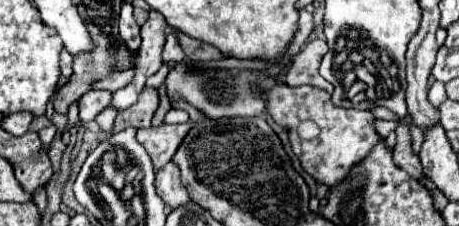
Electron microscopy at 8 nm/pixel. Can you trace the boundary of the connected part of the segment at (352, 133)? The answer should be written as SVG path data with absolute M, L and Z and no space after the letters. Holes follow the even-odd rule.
M272 84L270 88L266 88L262 92L262 96L266 98L266 106L268 106L268 114L272 116L272 120L276 124L280 124L282 128L288 130L290 134L290 144L294 154L300 158L302 168L318 182L326 184L326 186L334 186L340 180L346 178L350 166L356 160L362 160L372 144L378 140L378 134L372 126L374 116L368 110L346 110L346 108L338 108L330 102L330 94L314 88L314 86L278 86ZM302 120L314 120L320 128L318 138L314 140L302 140L296 134L296 128Z

